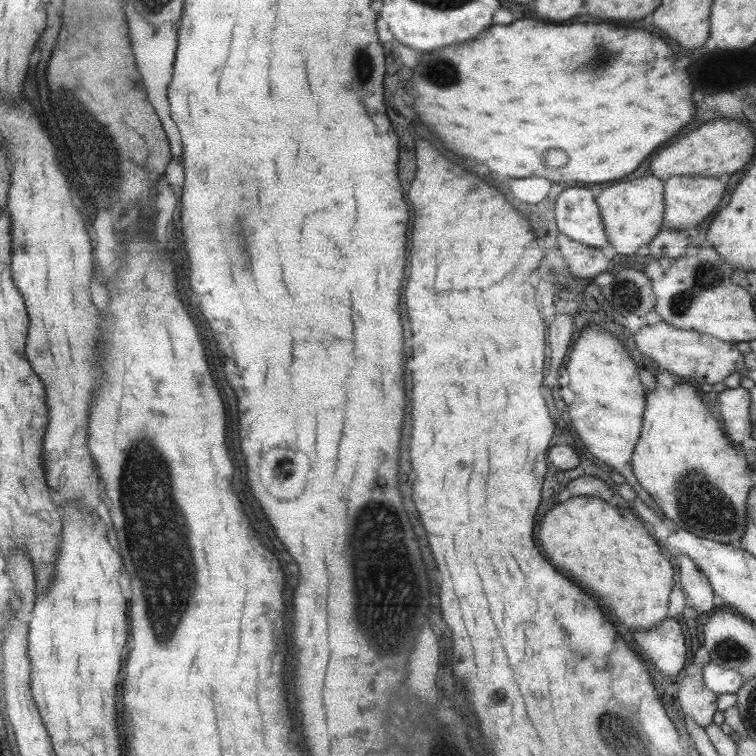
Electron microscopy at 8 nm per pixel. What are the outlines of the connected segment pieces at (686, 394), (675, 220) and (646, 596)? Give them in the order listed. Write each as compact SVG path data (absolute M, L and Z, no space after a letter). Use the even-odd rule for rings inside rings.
M682 379L681 383L676 382L670 389L665 388L662 384L656 384L656 390L648 392L648 396L646 396L646 412L644 412L643 420L644 428L642 428L642 436L639 436L638 444L634 447L631 467L636 478L640 481L640 484L652 495L652 498L654 498L656 504L663 510L663 514L667 519L674 521L680 528L688 530L688 532L693 532L696 536L739 547L741 538L744 536L743 532L745 531L746 501L749 497L749 490L755 485L754 481L750 479L753 468L746 461L744 454L738 452L738 450L732 446L732 440L728 440L726 437L727 434L722 430L722 424L720 424L716 416L710 412L704 401L704 397L705 395L699 386L693 382L688 382L686 379Z
M671 176L665 180L664 185L664 202L665 211L663 216L663 229L670 230L696 230L700 222L704 220L720 204L726 184L722 183L720 177L712 176Z
M576 496L554 506L538 532L548 560L576 580L606 608L606 614L626 626L649 629L668 614L668 596L676 570L662 556L660 546L644 524L628 510L616 508L599 496Z

